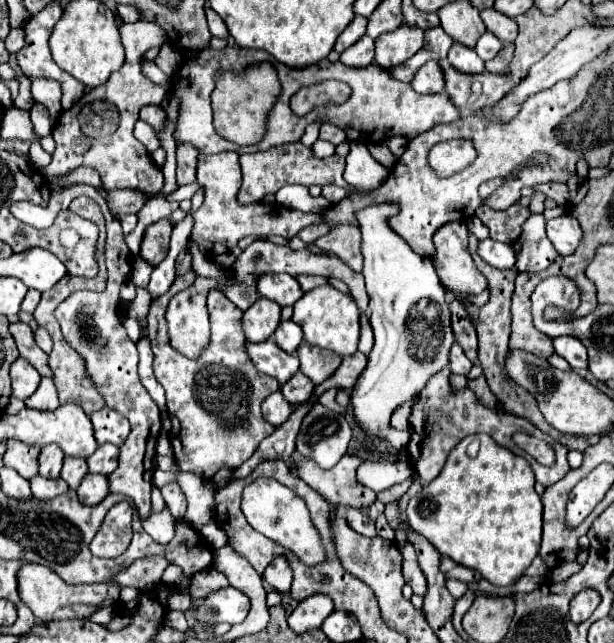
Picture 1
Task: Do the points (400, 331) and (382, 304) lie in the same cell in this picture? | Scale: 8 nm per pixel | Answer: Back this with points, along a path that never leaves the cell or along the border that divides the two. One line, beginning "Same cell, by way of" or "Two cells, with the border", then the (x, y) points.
Same cell, by way of (392, 317)

